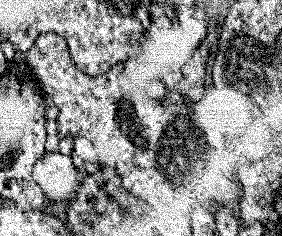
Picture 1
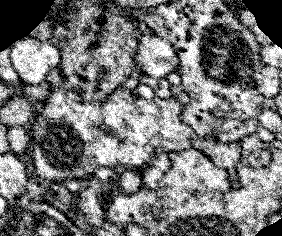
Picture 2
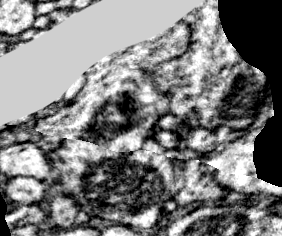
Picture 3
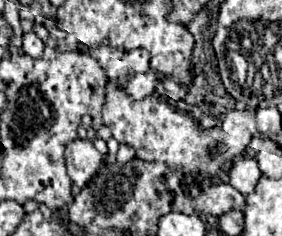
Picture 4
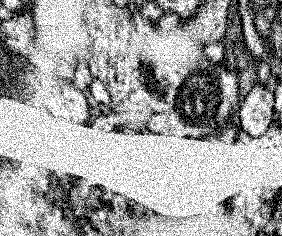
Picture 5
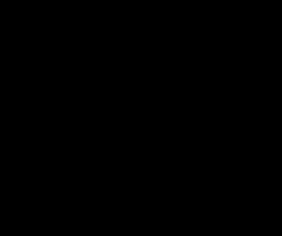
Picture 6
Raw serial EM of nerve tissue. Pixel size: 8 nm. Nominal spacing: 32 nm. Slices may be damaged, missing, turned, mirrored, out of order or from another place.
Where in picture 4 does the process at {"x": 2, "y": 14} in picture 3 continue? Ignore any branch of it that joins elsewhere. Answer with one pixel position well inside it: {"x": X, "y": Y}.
{"x": 84, "y": 162}

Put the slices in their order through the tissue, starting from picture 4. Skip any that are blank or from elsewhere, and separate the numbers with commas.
4, 2, 5, 1, 3

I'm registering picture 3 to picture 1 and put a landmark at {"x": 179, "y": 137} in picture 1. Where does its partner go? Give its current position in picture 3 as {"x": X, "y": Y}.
{"x": 139, "y": 183}

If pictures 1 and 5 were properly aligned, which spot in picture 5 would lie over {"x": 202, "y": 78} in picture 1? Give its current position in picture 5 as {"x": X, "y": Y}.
{"x": 227, "y": 13}

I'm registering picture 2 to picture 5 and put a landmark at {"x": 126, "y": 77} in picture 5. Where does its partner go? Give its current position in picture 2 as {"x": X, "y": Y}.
{"x": 132, "y": 120}

